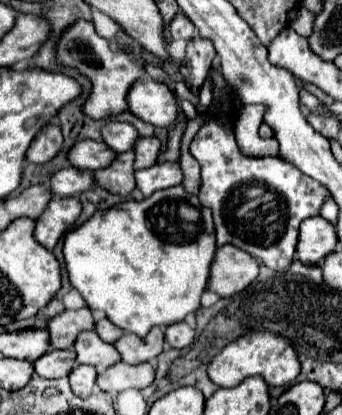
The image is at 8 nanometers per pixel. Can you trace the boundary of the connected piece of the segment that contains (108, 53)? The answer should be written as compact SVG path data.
M76 20L74 26L68 26L62 32L56 42L56 62L60 66L76 68L92 82L92 94L86 98L82 112L94 120L126 112L126 94L132 82L136 82L144 74L144 62L132 60L124 50L112 50L110 40L100 38L94 32L94 24L90 20Z

